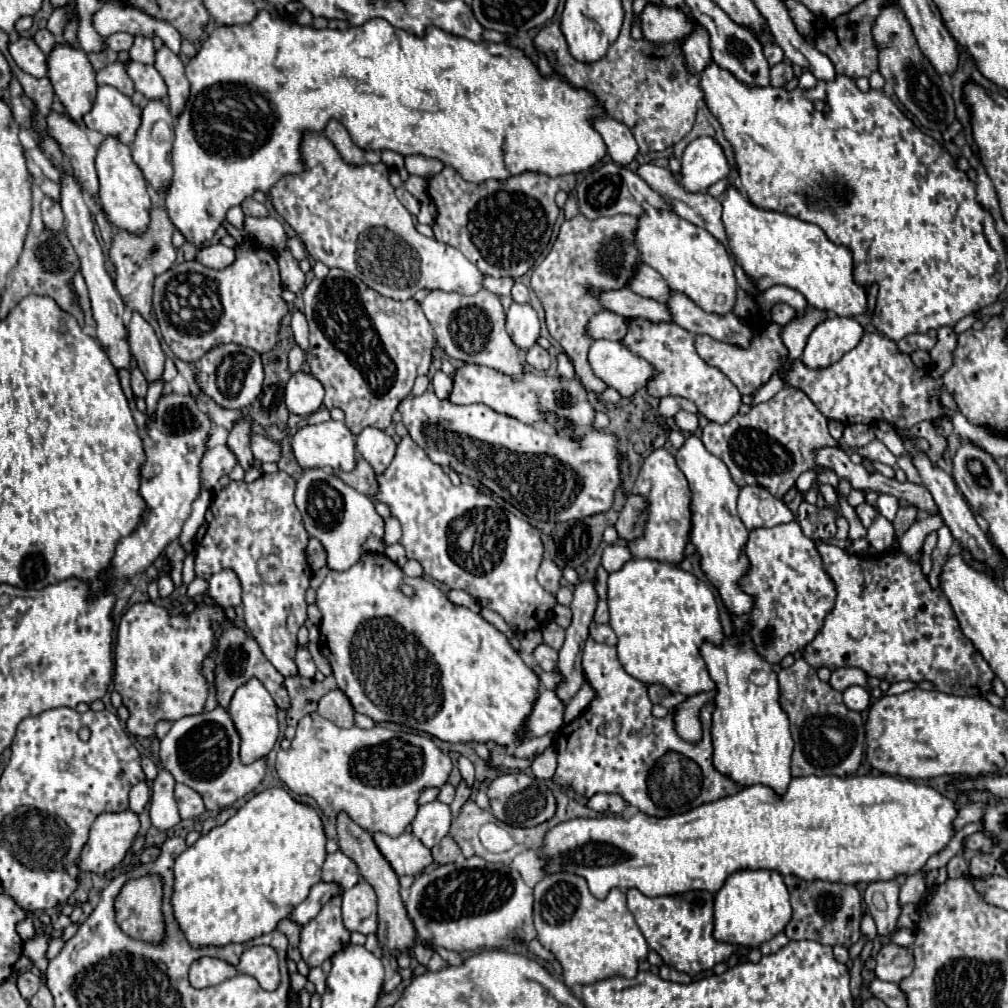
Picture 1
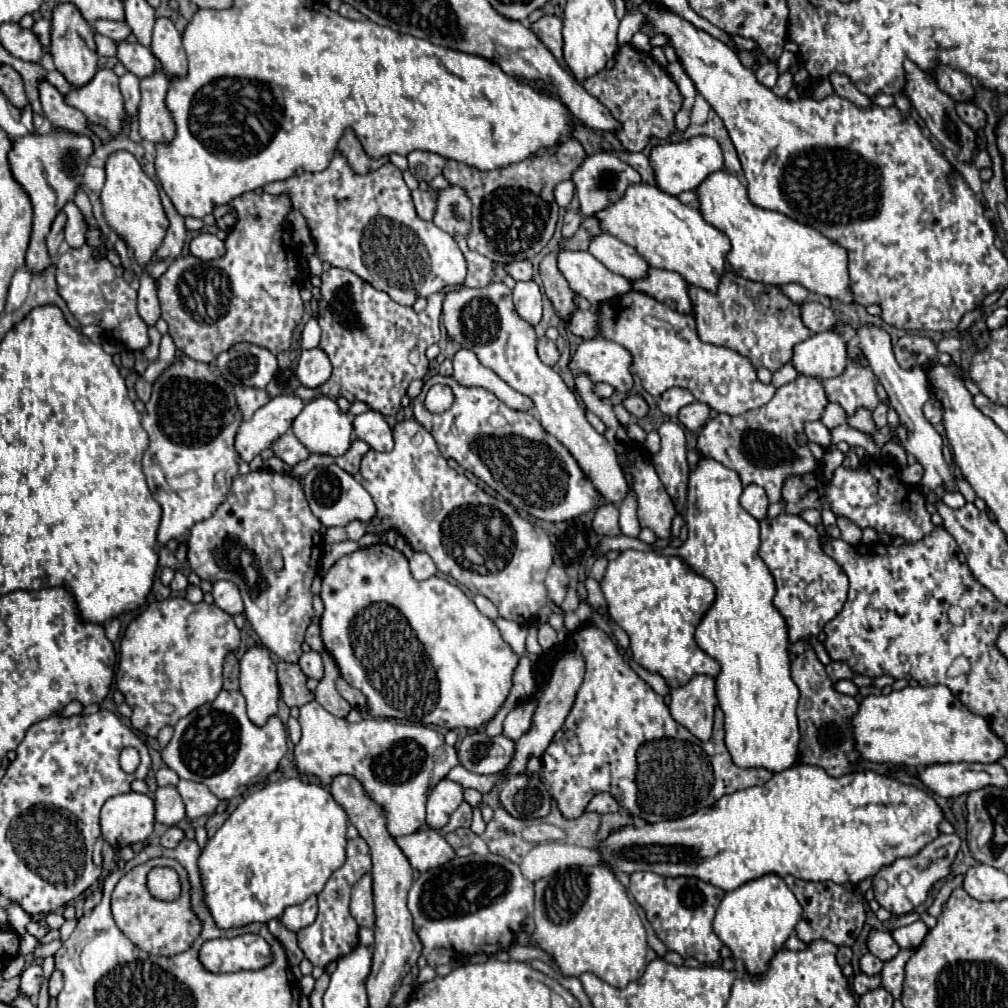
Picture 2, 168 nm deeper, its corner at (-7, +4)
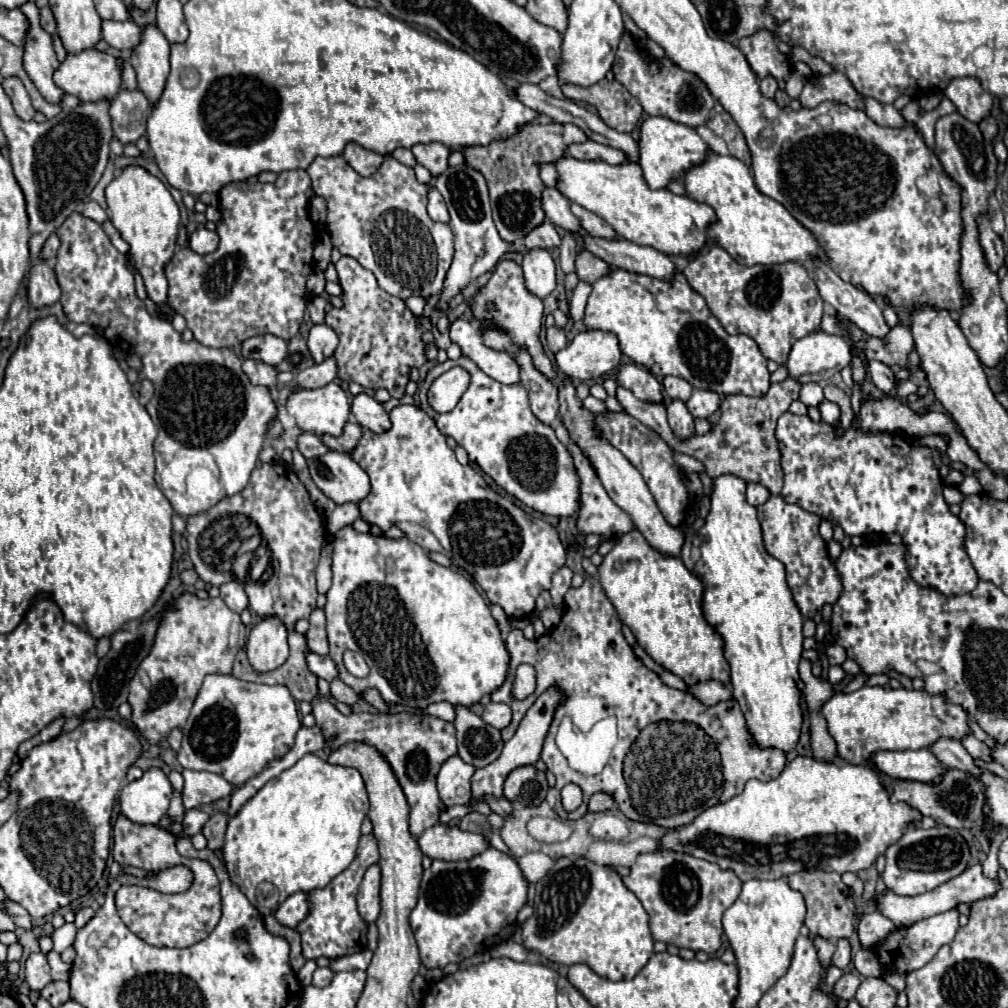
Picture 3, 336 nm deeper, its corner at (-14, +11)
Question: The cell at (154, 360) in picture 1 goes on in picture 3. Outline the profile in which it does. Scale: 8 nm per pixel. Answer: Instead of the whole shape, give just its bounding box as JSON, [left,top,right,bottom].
[106,164,180,304]

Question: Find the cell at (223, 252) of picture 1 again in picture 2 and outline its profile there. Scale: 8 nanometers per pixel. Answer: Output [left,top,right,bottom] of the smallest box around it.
[189,233,225,261]

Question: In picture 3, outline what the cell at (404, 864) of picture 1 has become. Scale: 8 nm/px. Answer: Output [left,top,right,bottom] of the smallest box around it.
[418,824,488,860]

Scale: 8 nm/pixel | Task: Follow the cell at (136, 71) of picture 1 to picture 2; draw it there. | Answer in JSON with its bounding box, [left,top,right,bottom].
[117,41,157,77]

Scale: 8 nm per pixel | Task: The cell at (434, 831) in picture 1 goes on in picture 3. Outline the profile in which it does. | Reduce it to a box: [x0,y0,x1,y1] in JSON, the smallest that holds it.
[438,756,476,806]

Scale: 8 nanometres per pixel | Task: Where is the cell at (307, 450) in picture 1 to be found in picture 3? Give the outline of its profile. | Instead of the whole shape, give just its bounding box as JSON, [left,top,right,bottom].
[286,382,350,438]

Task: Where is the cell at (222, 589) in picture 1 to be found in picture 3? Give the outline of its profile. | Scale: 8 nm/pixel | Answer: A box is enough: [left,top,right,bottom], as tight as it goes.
[220,580,248,614]

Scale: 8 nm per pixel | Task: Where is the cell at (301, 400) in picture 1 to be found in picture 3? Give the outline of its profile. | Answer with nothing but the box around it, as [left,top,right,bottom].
[308,324,338,364]

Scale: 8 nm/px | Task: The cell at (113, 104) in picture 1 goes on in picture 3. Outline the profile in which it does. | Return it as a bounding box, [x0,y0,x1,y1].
[54,50,122,102]

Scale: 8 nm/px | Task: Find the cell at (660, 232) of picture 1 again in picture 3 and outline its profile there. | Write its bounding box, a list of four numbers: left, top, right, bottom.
[556,156,716,256]

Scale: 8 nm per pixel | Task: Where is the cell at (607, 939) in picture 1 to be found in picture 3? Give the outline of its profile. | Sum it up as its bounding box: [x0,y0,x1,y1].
[522,856,654,980]

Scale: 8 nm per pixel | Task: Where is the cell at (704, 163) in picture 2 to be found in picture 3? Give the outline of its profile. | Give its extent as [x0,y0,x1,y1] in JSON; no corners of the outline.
[640,116,712,188]

